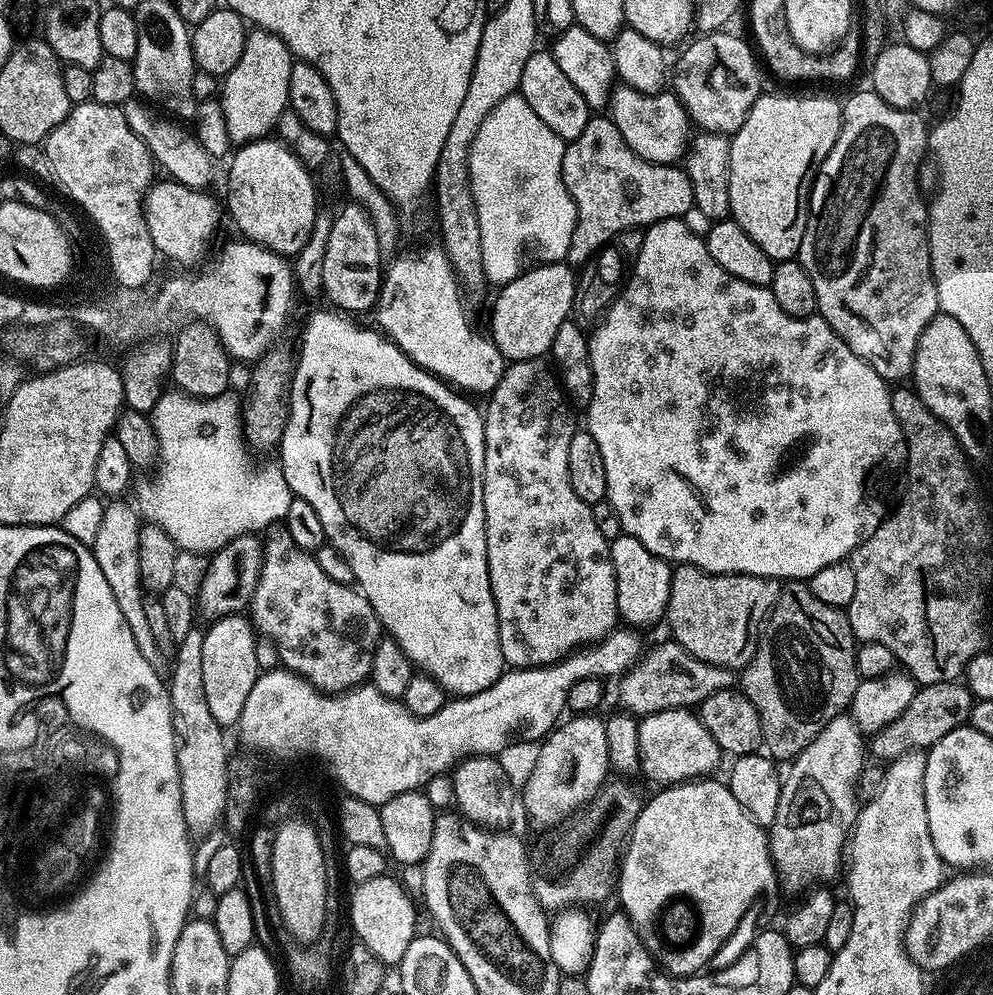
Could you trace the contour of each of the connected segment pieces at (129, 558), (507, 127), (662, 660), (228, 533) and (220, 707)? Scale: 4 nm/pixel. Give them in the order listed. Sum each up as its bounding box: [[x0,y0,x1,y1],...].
[[90,502,166,673],[468,94,576,285],[619,643,738,718],[138,390,294,554],[202,615,262,726]]

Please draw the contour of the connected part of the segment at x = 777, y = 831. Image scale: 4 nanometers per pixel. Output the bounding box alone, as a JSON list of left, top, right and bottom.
[770,714,866,884]

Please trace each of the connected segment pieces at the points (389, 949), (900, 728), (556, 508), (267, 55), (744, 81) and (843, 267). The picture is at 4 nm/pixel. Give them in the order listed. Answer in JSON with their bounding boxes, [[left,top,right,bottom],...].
[[351,874,418,966],[870,680,974,762],[482,359,618,669],[218,26,293,145],[670,30,762,134],[798,90,940,382]]

